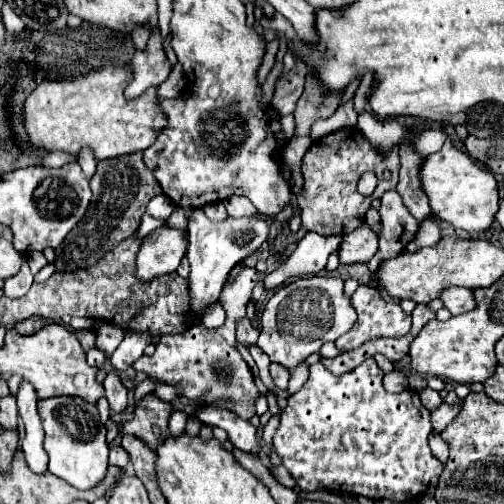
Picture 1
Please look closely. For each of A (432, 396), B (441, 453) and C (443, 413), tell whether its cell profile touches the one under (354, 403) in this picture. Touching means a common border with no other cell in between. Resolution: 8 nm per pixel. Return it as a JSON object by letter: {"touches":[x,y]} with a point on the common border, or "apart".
{"A":{"touches":[422,403]},"B":{"touches":[430,450]},"C":{"touches":[430,421]}}

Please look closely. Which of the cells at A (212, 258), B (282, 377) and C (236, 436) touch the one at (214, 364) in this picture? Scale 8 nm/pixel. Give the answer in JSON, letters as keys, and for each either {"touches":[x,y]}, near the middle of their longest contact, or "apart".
{"A":{"touches":[221,290]},"B":"apart","C":{"touches":[227,411]}}

